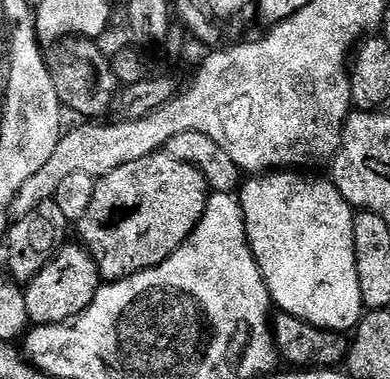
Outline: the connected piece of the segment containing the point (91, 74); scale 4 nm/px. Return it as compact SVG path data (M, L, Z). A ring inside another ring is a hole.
M62 39L54 44L55 53L48 54L46 64L56 95L66 110L73 110L77 115L85 115L86 120L97 121L105 115L111 105L111 95L118 90L119 84L113 73L113 66L108 54L92 39Z

